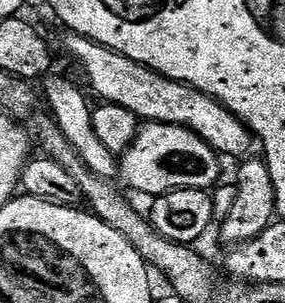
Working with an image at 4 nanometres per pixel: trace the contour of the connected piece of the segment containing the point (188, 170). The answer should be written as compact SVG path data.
M145 122L137 131L137 138L130 144L129 149L125 151L123 157L119 162L119 174L123 179L125 177L124 185L130 186L133 190L138 190L141 194L149 194L148 196L156 196L159 194L169 194L173 190L203 190L206 192L212 191L214 187L222 181L221 178L221 162L217 151L212 150L198 134L192 134L189 130L186 130L184 126L172 126L171 124L163 124L162 122Z

